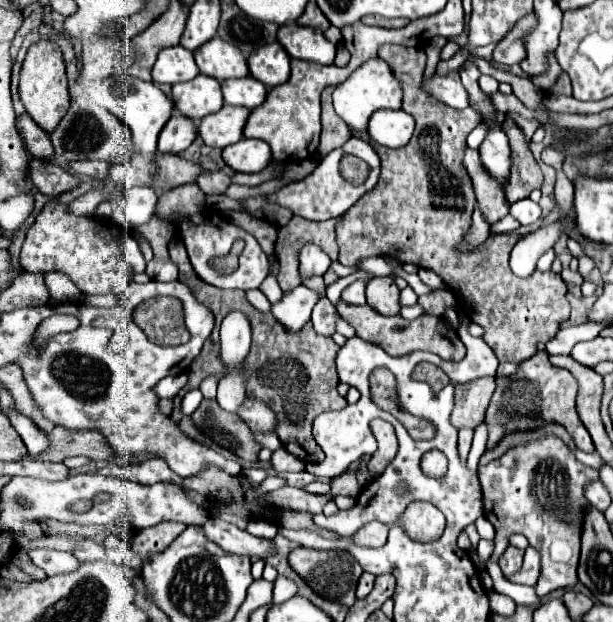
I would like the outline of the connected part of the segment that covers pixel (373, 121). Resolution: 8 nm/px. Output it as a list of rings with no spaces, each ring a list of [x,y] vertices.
[[[378,110],[370,118],[368,134],[370,138],[388,148],[406,146],[414,132],[414,118],[404,110]]]

